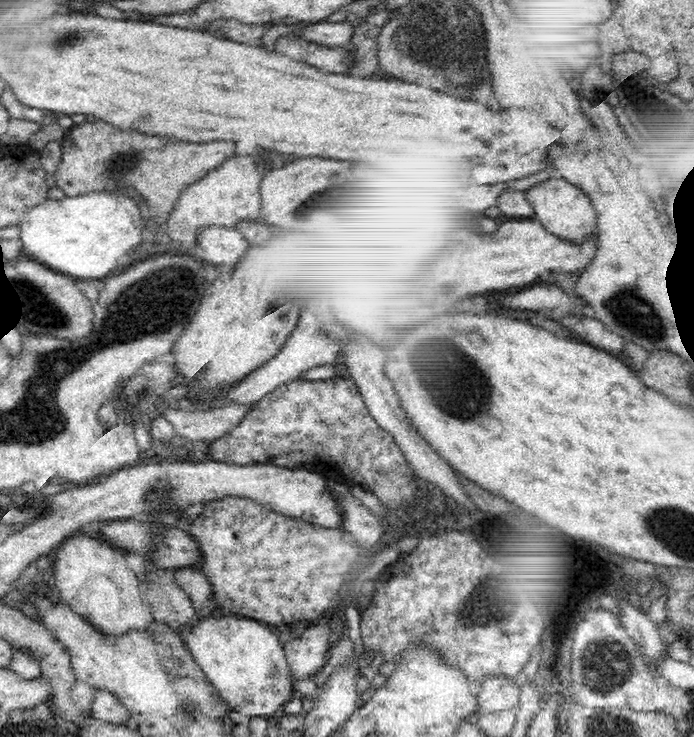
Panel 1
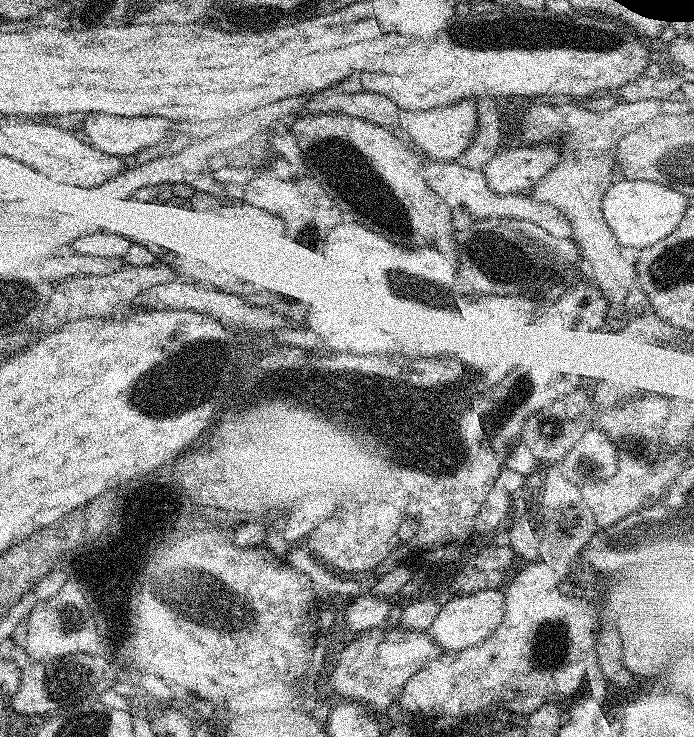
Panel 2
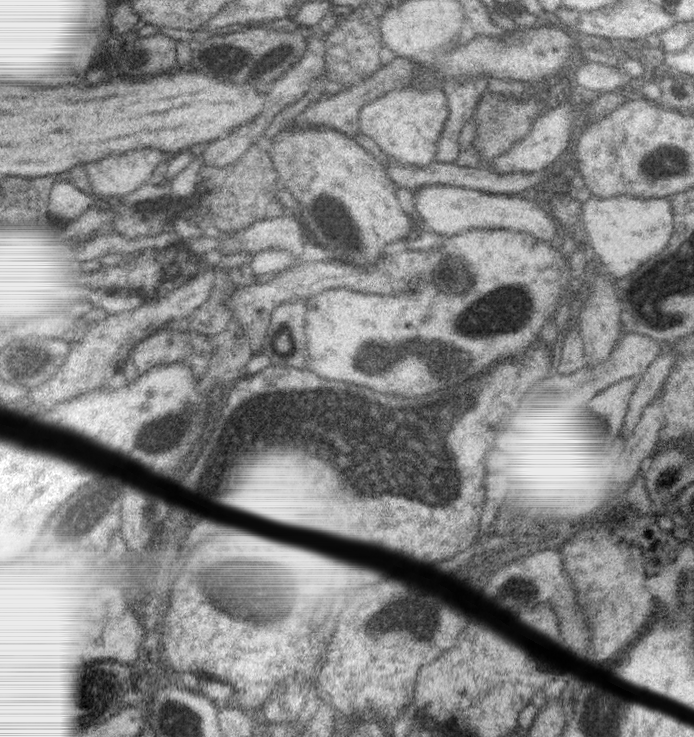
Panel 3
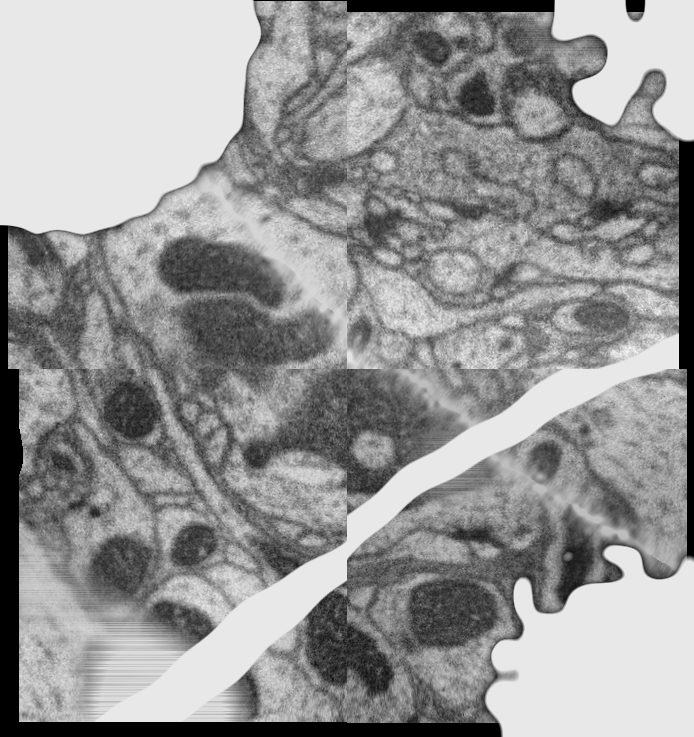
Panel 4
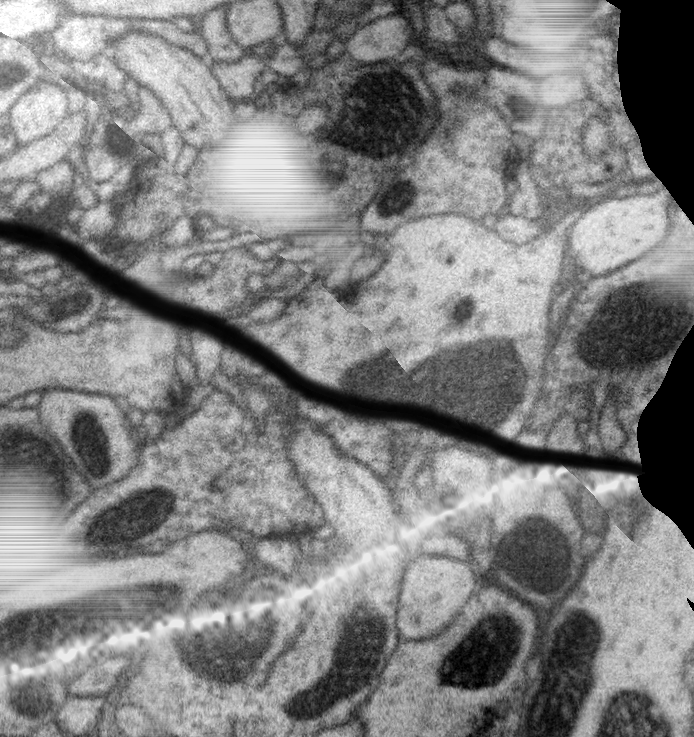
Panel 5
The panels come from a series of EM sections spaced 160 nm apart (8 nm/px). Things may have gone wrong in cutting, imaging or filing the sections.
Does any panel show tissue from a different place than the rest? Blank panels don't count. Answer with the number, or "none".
none

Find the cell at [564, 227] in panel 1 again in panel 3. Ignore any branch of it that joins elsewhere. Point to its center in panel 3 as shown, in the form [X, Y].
[119, 176]

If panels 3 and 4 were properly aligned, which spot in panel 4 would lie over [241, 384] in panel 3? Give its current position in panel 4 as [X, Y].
[405, 362]

